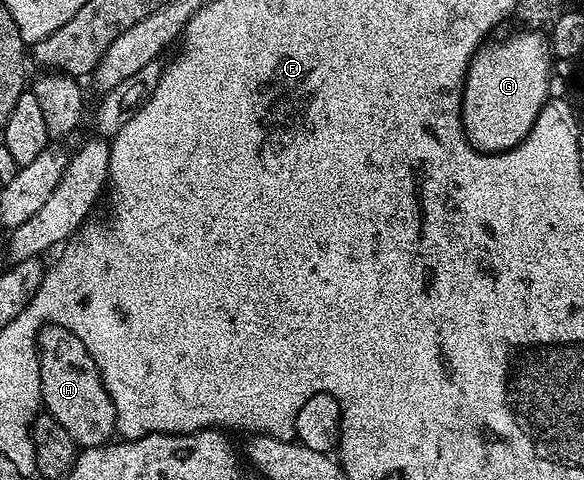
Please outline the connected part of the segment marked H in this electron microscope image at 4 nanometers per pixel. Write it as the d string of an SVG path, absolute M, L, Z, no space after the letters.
M47 324L37 337L37 350L43 408L61 423L77 446L92 448L105 444L115 434L116 408L85 344L69 329Z

